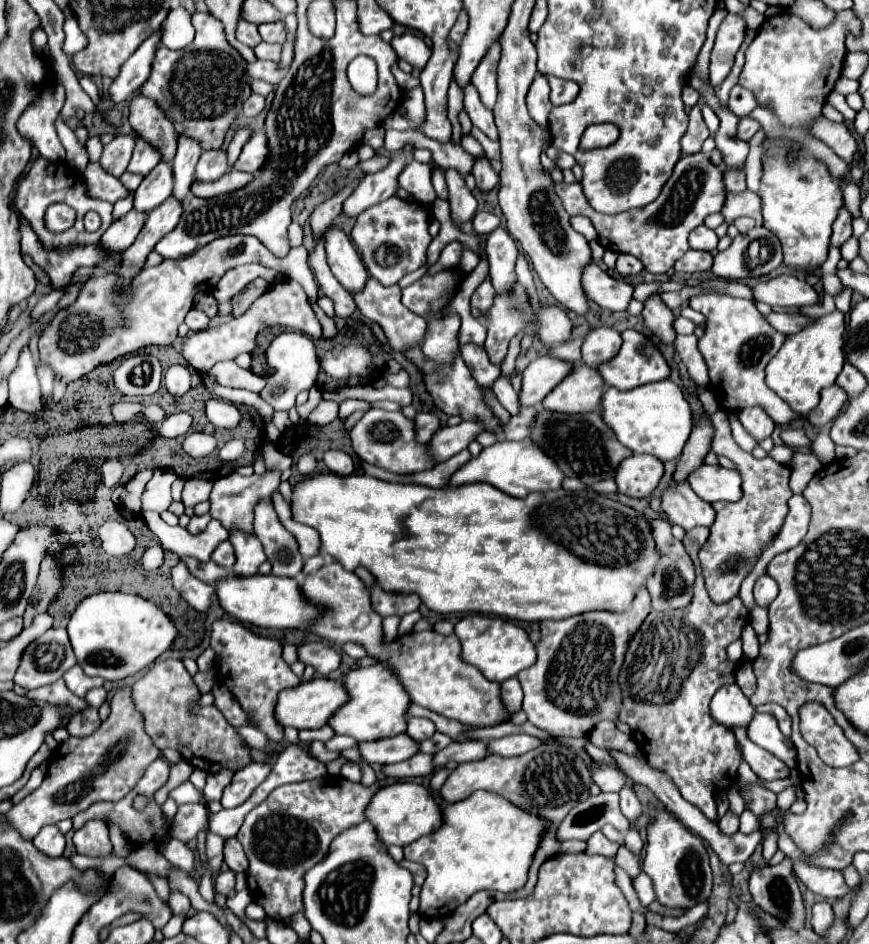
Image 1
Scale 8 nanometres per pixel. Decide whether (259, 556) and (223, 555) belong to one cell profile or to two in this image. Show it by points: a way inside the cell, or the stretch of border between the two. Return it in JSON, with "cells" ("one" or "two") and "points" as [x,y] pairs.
{"cells":"two","points":[[229,540],[232,543],[232,546],[234,547],[236,557],[235,564],[233,565],[231,571]]}

